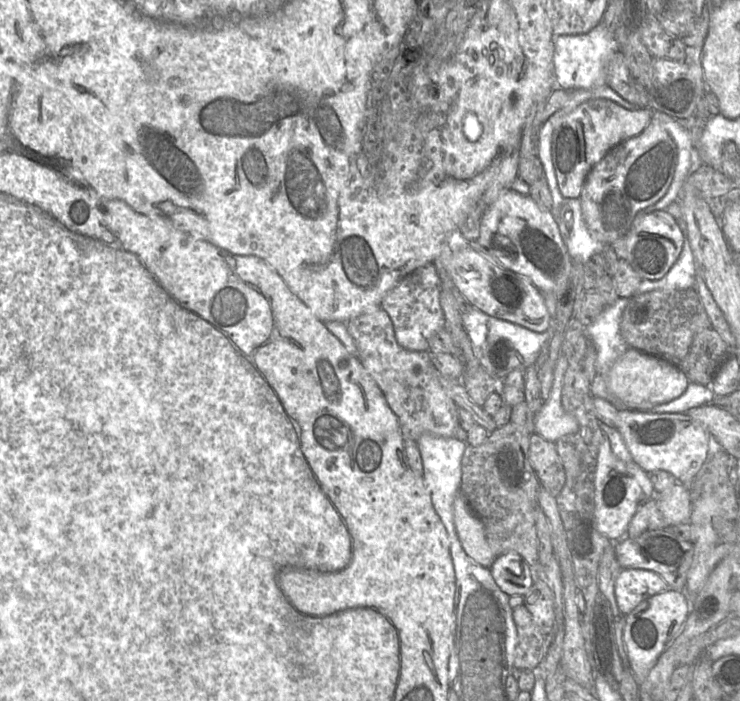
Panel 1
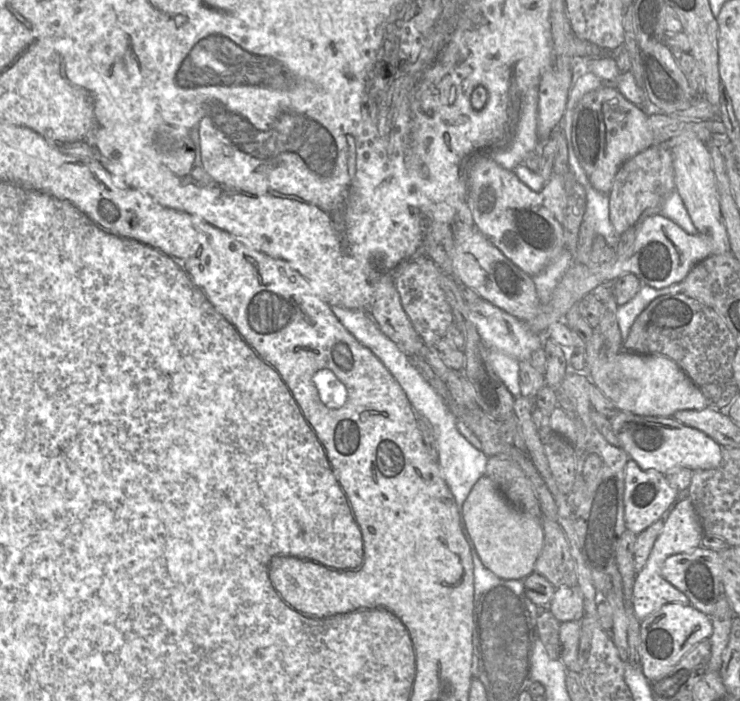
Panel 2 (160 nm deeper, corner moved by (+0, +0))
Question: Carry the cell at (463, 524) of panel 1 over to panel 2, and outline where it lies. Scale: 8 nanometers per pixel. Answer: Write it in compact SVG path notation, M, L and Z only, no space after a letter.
M482 476L471 489L461 508L465 535L487 569L503 579L523 580L535 571L535 563L544 545L542 518L514 507L499 487Z

